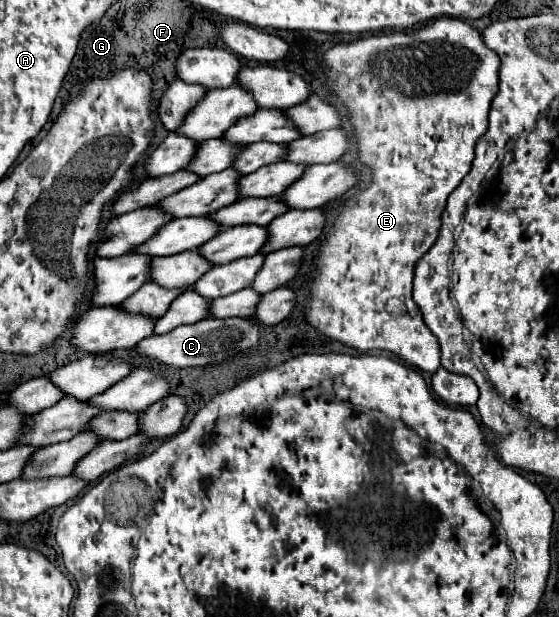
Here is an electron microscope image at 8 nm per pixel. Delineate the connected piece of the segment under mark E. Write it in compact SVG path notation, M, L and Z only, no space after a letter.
M439 17L433 23L413 31L413 33L389 33L389 35L371 35L353 43L341 43L335 45L325 53L325 63L329 67L329 87L343 99L345 107L351 111L351 123L357 133L359 141L359 153L361 161L373 169L373 183L369 189L363 189L357 193L357 197L349 199L339 213L339 219L335 221L327 243L321 247L319 259L317 259L317 273L313 275L313 283L309 285L311 289L311 301L307 305L307 321L323 335L341 341L349 347L355 347L359 351L371 351L371 349L381 349L397 355L401 361L407 365L425 371L425 373L435 373L441 363L439 363L439 343L437 337L429 331L425 325L421 311L415 307L411 299L411 287L413 287L413 277L415 277L415 263L433 247L433 243L439 237L439 227L441 227L441 211L445 211L447 197L451 191L461 183L461 179L469 173L471 163L473 163L473 149L479 137L487 129L487 113L489 113L489 103L493 95L497 93L497 71L499 71L499 57L485 45L481 33L473 29L467 21L453 19L453 17Z

